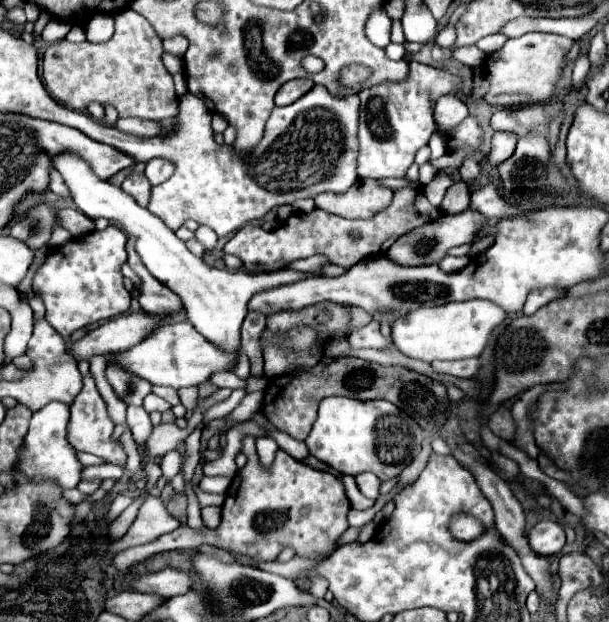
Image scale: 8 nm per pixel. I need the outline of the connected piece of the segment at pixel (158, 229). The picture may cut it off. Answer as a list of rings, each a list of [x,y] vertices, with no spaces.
[[[63,152],[53,158],[55,170],[63,176],[73,202],[77,208],[89,216],[89,218],[107,218],[109,222],[117,222],[127,236],[137,238],[135,250],[141,256],[141,262],[145,268],[167,288],[171,288],[183,304],[183,310],[187,310],[187,320],[195,326],[199,334],[203,334],[209,342],[217,344],[225,352],[237,352],[241,346],[241,324],[247,314],[247,302],[249,296],[265,290],[275,288],[291,282],[299,282],[311,274],[303,272],[291,272],[291,270],[277,270],[269,274],[249,276],[241,270],[219,270],[209,266],[203,258],[191,254],[181,242],[173,230],[165,226],[161,218],[151,214],[147,208],[139,206],[133,196],[123,192],[119,186],[113,186],[111,182],[103,182],[93,174],[89,164],[81,160],[75,152]]]

